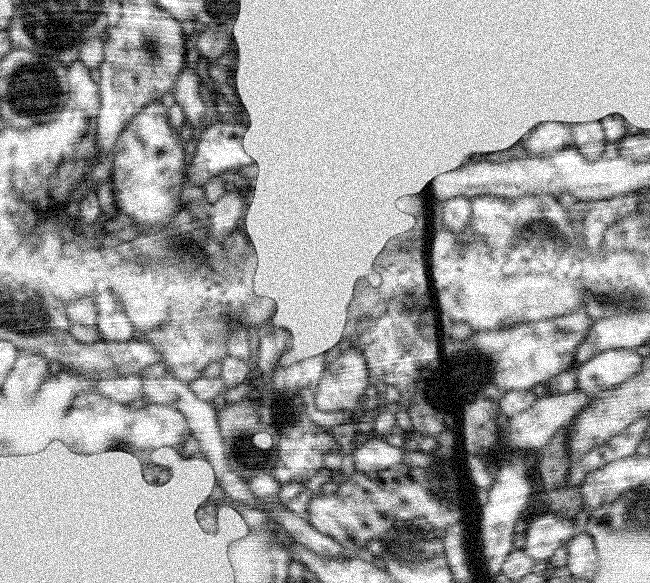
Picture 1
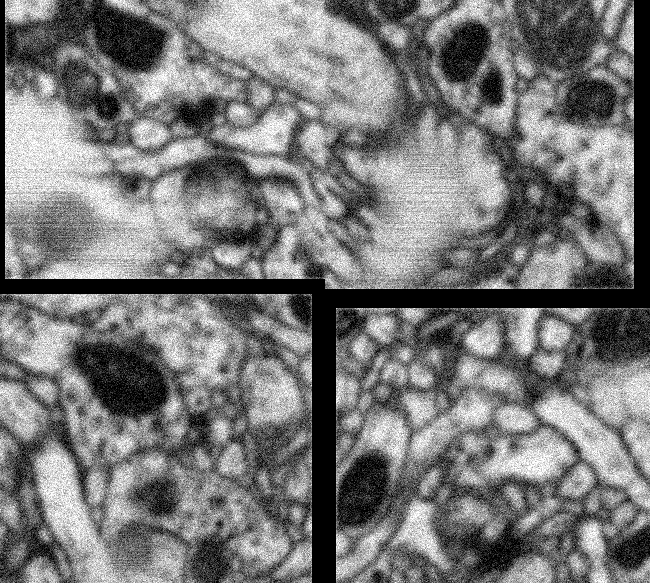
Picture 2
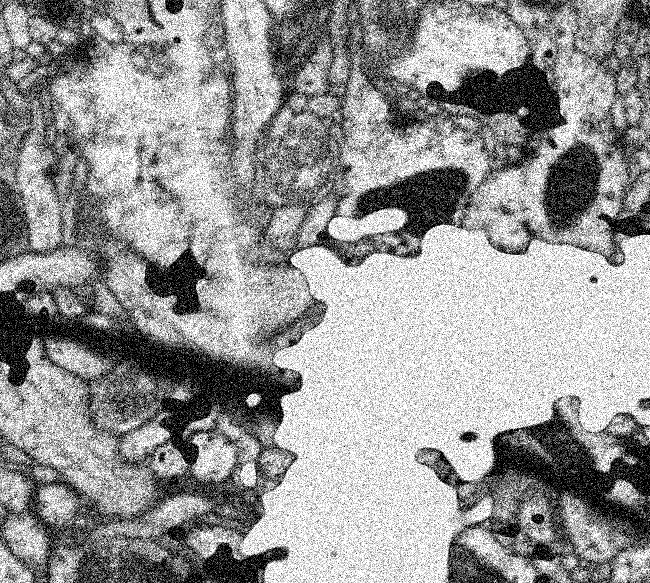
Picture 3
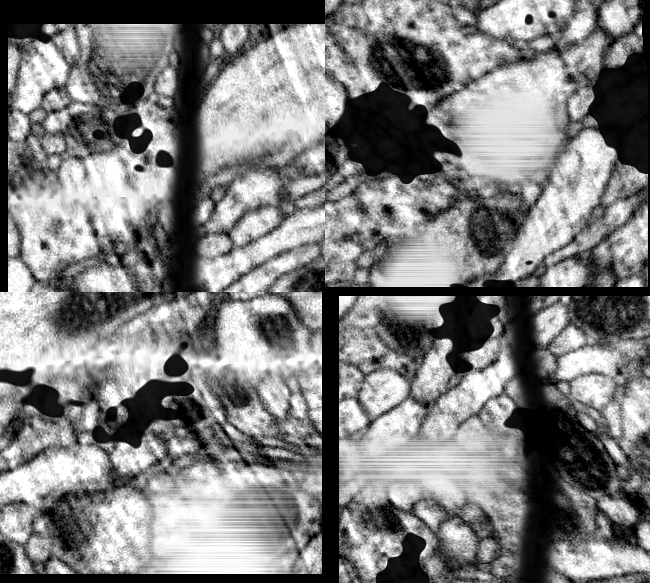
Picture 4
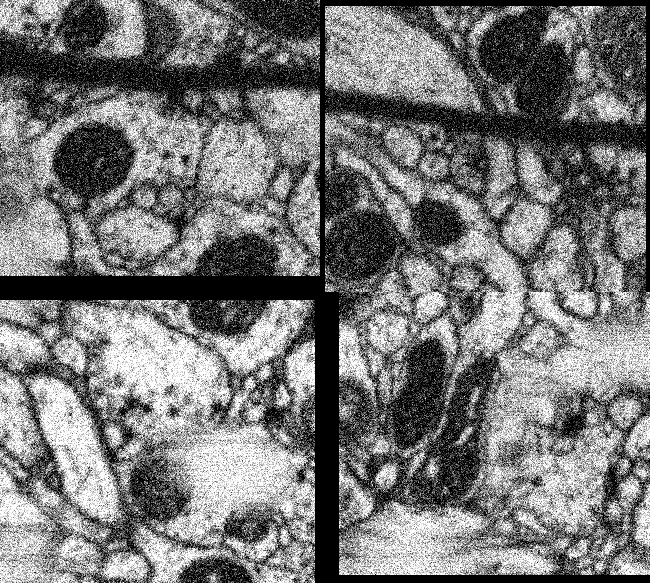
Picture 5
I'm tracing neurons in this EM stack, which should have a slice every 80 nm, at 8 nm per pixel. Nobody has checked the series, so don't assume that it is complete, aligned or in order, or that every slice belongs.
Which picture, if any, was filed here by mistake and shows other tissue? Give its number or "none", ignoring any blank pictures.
3

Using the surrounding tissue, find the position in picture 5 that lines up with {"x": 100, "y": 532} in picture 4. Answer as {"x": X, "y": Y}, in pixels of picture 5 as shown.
{"x": 244, "y": 150}

